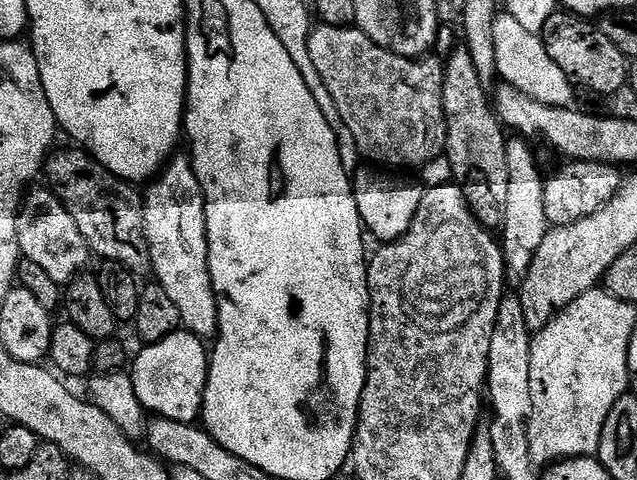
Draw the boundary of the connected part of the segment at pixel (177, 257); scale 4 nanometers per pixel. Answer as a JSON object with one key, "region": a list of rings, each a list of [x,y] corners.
{"region":[[[174,156],[156,177],[148,182],[143,204],[140,206],[145,242],[149,248],[149,263],[156,284],[167,291],[167,296],[179,307],[182,328],[202,339],[212,338],[217,332],[217,293],[209,274],[209,244],[205,234],[205,196],[201,194],[199,179],[188,156]]]}

